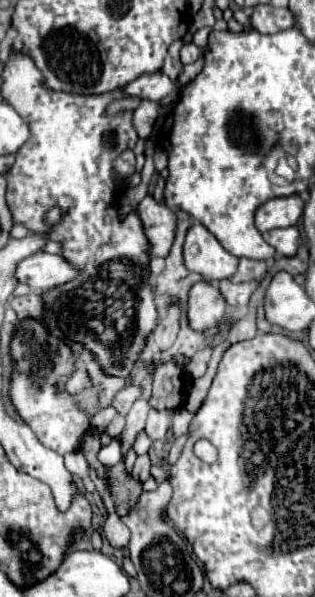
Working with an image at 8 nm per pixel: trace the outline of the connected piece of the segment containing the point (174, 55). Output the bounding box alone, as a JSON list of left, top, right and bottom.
[163,39,183,83]

